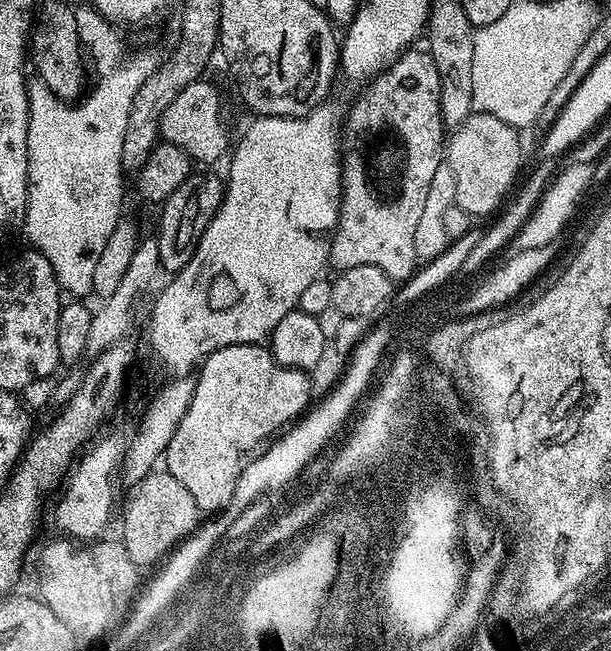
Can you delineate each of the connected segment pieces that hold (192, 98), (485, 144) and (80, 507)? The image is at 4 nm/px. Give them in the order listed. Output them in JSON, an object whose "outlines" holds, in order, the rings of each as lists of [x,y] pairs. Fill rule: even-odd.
{"outlines":[[[[201,78],[195,80],[190,86],[186,86],[186,90],[182,90],[178,94],[178,98],[174,98],[174,102],[170,102],[170,106],[166,106],[160,119],[160,134],[163,143],[178,146],[178,150],[185,152],[197,165],[212,164],[215,160],[220,159],[223,161],[230,148],[228,124],[224,121],[224,100],[220,97],[219,90],[214,85],[207,84],[206,81],[207,79]]],[[[473,111],[447,137],[446,163],[450,170],[454,170],[455,203],[459,208],[474,218],[480,218],[490,215],[500,203],[505,203],[504,195],[511,190],[520,172],[520,136],[521,133],[502,122],[502,118]]],[[[103,436],[85,447],[78,463],[66,477],[62,488],[64,497],[56,504],[57,526],[64,531],[61,533],[76,542],[95,541],[101,535],[99,532],[111,522],[112,511],[116,508],[116,476],[118,480],[124,462],[126,440],[120,436]]]]}

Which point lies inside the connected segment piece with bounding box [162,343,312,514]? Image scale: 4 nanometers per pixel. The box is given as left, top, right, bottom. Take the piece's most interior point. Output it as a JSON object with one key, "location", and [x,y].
{"location":[243,395]}

